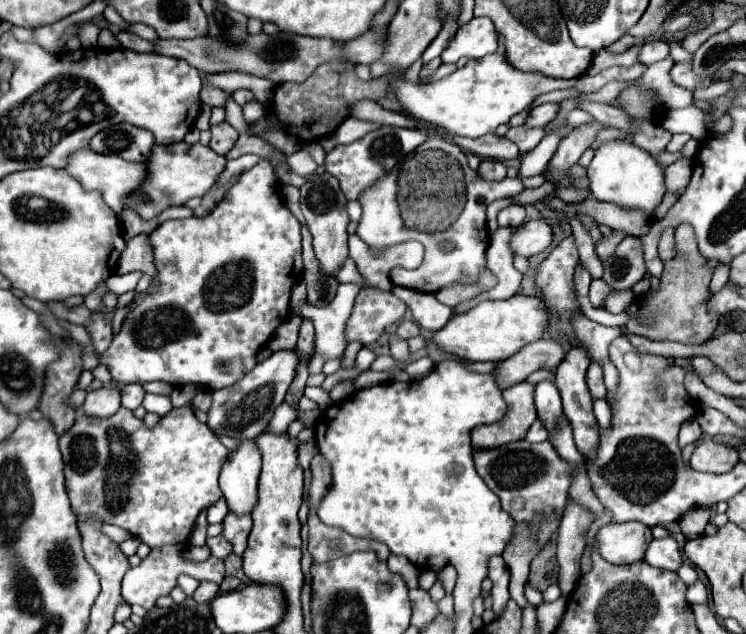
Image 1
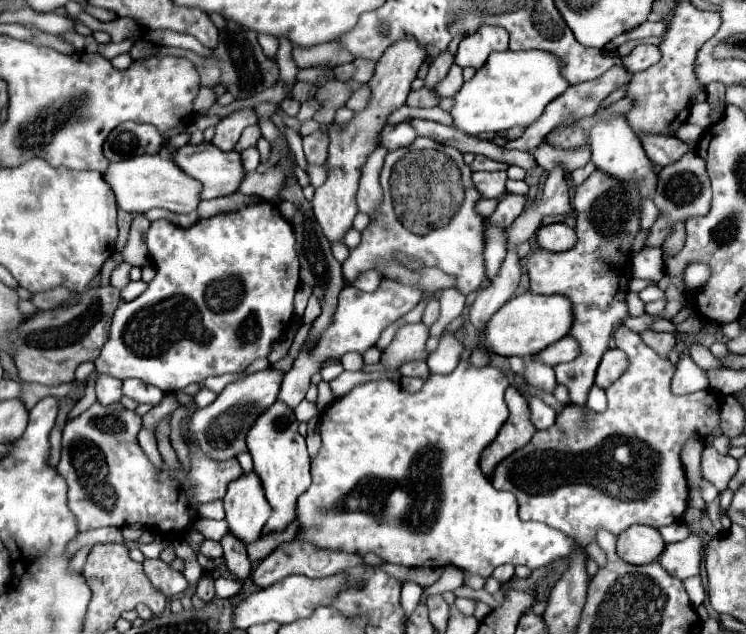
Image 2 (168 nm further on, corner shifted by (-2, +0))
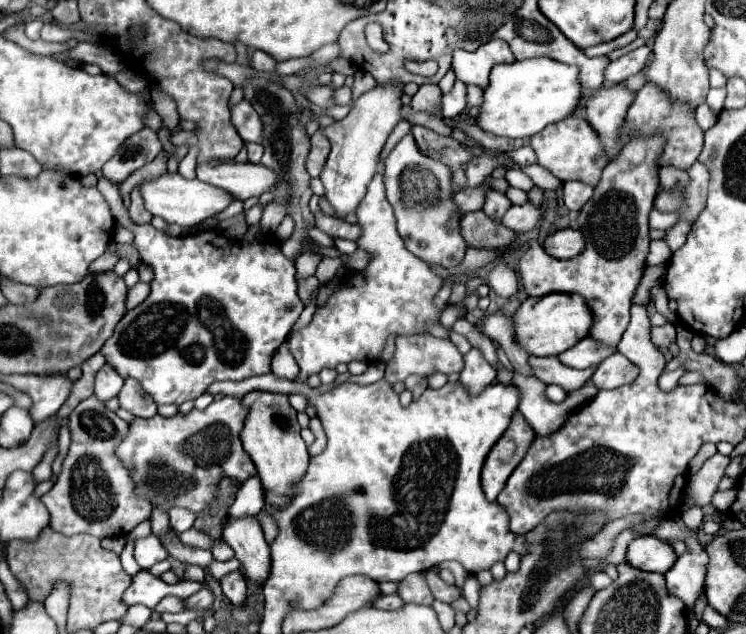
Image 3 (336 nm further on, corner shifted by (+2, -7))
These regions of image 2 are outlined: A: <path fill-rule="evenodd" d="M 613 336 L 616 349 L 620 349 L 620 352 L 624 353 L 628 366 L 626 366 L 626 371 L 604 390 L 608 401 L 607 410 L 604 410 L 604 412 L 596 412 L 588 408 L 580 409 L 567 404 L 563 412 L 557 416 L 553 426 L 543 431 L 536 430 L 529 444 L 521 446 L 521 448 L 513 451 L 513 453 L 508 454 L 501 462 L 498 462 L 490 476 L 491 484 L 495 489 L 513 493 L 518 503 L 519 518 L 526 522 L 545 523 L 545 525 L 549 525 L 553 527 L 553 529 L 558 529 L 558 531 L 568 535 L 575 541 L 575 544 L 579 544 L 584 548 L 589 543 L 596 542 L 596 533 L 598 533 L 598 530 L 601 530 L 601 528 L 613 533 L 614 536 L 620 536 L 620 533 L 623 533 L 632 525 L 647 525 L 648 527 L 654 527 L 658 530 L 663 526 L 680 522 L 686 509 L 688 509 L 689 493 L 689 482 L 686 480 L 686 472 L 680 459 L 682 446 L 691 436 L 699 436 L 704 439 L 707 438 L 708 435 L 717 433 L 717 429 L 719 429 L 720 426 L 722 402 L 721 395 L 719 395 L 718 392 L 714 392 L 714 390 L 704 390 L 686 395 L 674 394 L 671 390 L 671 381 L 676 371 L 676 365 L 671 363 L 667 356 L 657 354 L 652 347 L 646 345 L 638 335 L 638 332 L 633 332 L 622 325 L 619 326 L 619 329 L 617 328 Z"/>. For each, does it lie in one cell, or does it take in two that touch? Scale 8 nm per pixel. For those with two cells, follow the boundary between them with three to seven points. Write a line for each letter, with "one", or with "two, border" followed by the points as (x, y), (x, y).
A: one

